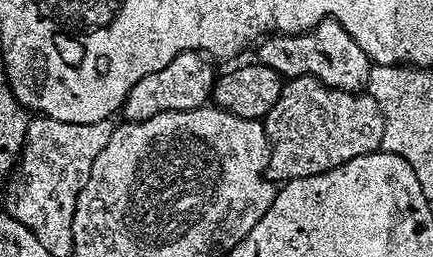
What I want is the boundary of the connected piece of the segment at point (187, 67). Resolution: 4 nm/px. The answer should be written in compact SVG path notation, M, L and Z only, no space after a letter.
M180 51L165 69L157 69L157 73L149 73L149 77L141 77L133 89L125 97L121 115L128 123L149 121L149 117L157 117L170 111L192 111L204 106L211 99L211 91L215 87L217 71L214 71L212 60L197 51Z

